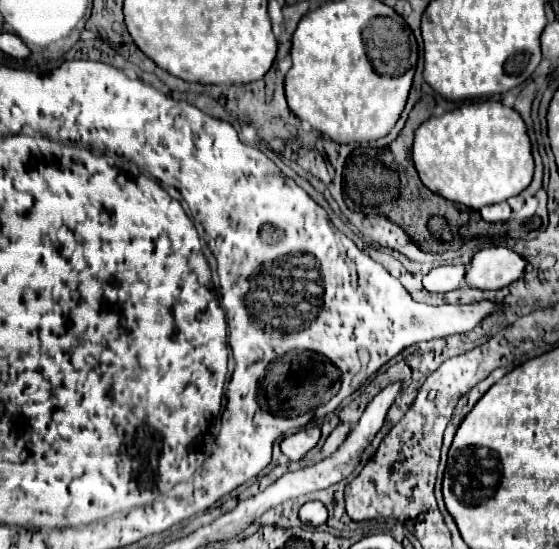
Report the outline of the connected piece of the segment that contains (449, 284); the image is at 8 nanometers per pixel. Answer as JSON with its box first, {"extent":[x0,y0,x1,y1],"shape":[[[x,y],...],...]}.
{"extent":[424,265,466,293],"shape":[[[444,265],[444,267],[432,269],[428,275],[424,275],[424,287],[432,293],[448,293],[448,291],[458,289],[462,285],[464,277],[466,277],[466,267]]]}

